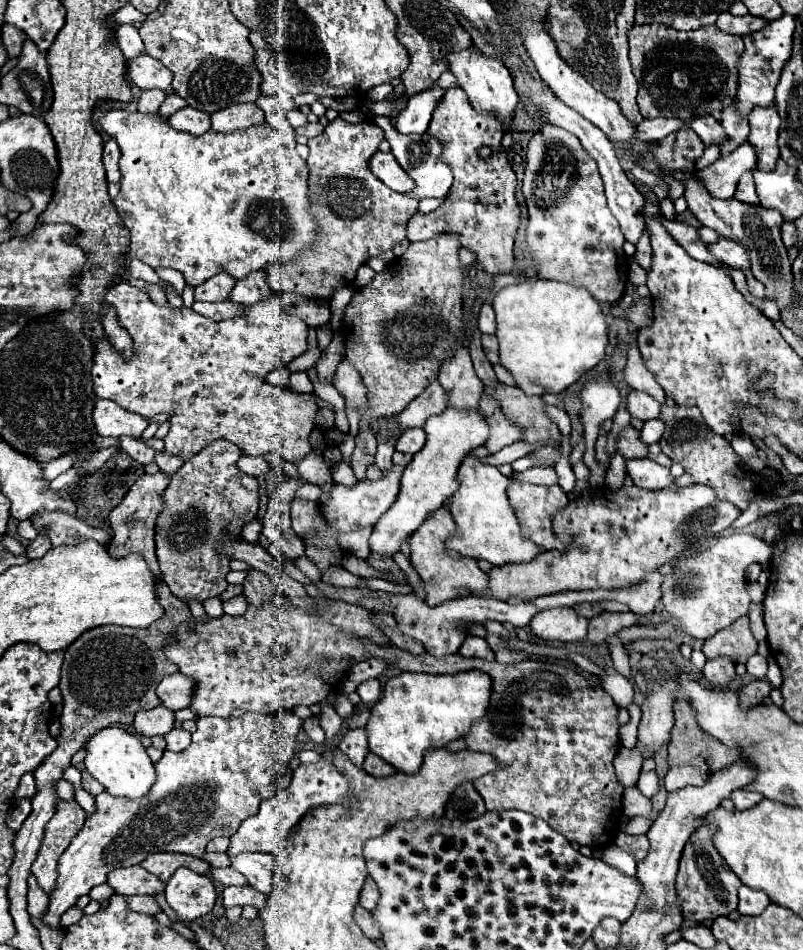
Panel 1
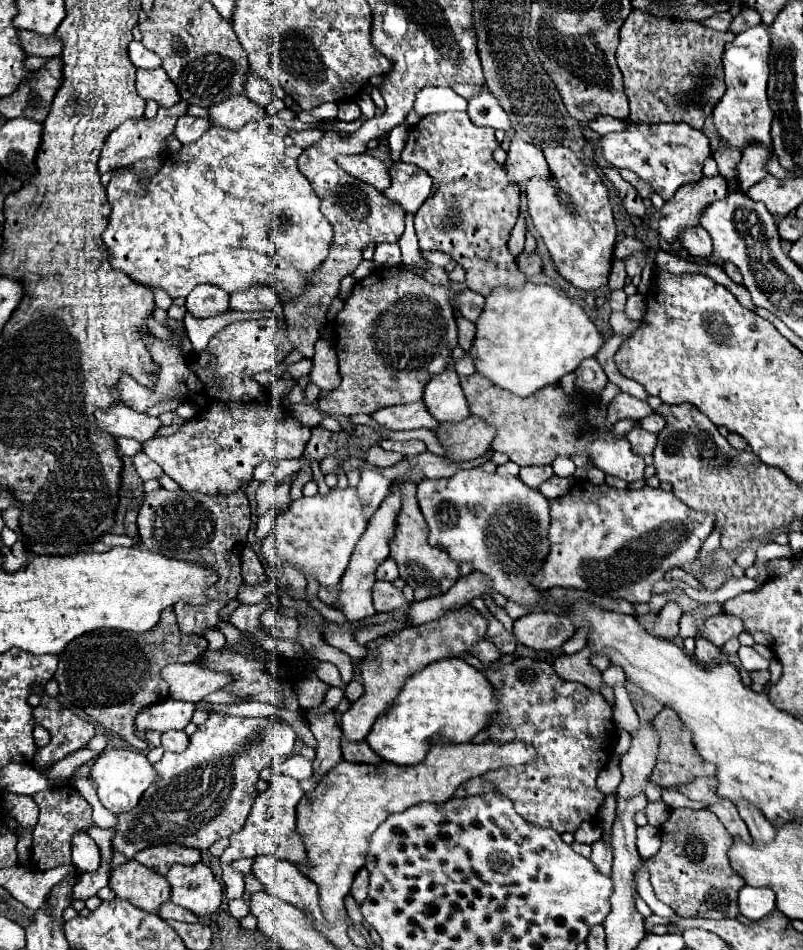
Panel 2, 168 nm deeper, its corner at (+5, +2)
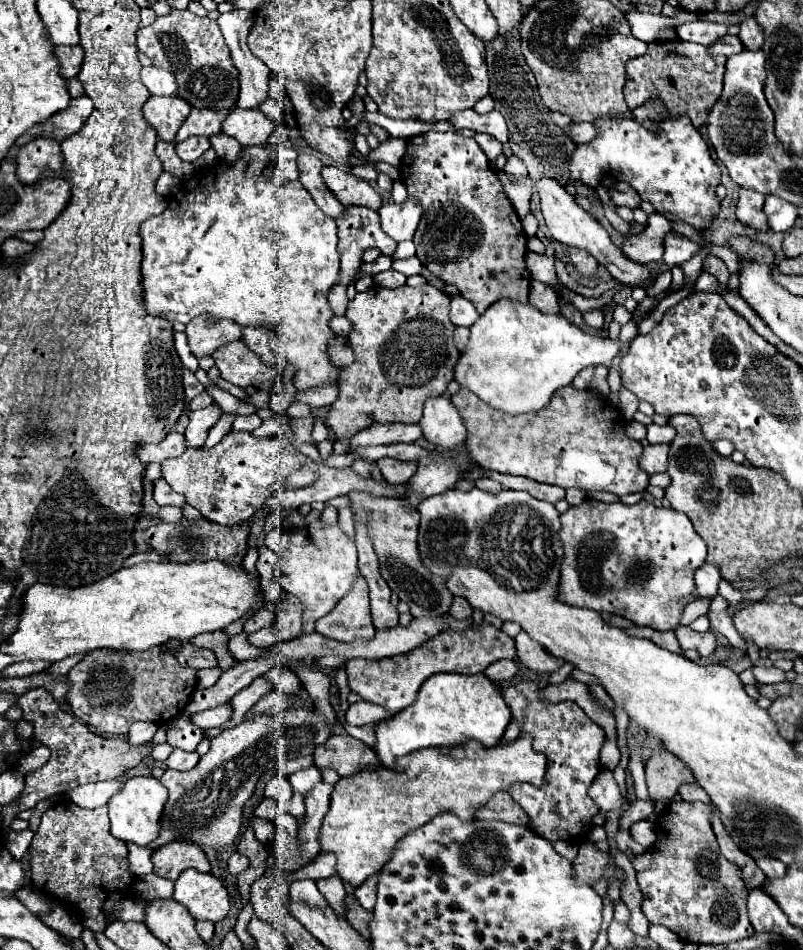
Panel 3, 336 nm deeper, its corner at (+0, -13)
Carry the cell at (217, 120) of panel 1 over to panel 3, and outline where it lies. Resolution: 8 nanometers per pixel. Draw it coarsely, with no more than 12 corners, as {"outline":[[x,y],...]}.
{"outline":[[235,107],[221,125],[243,147],[267,143],[275,125]]}

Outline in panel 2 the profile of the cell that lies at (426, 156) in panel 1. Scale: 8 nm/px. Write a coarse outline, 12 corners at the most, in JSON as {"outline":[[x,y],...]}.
{"outline":[[390,168],[384,196],[414,214],[432,190],[424,170]]}

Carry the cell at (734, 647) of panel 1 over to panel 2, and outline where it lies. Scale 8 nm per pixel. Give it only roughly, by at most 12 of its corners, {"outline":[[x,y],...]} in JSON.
{"outline":[[736,616],[704,620],[700,636],[722,648],[744,630]]}

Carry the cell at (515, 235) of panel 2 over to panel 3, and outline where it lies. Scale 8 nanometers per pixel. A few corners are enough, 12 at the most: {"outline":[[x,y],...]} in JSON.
{"outline":[[497,173],[517,215],[531,193],[551,237],[589,251],[609,273],[637,285],[655,273],[621,255],[609,233],[549,177]]}

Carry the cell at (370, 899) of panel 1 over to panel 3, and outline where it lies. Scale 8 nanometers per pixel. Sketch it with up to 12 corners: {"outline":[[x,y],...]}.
{"outline":[[371,875],[355,889],[367,911],[373,911],[377,875]]}

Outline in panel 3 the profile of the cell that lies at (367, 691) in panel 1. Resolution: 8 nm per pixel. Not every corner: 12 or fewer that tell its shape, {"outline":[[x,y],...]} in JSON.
{"outline":[[367,701],[349,705],[345,719],[361,725],[387,719],[383,707]]}

